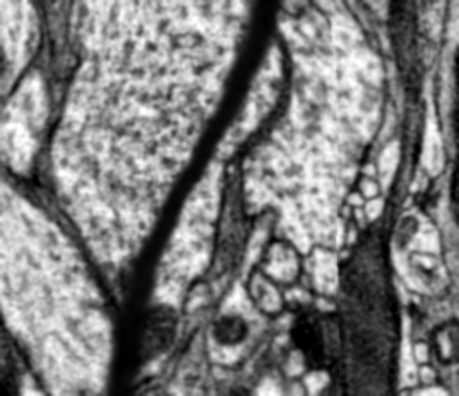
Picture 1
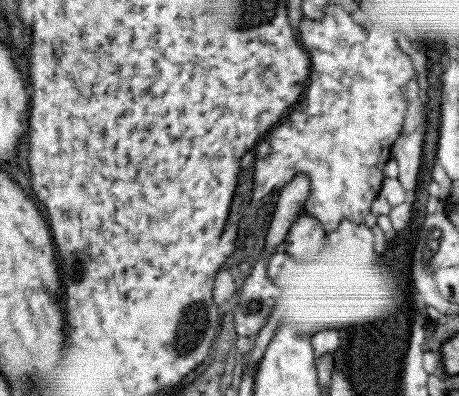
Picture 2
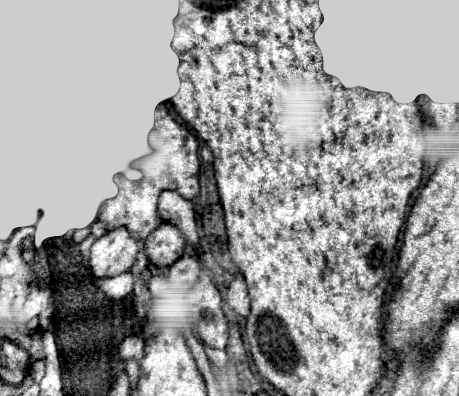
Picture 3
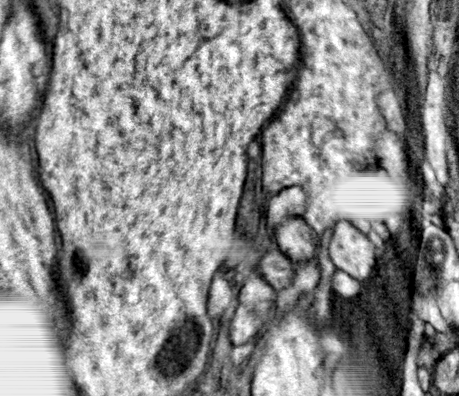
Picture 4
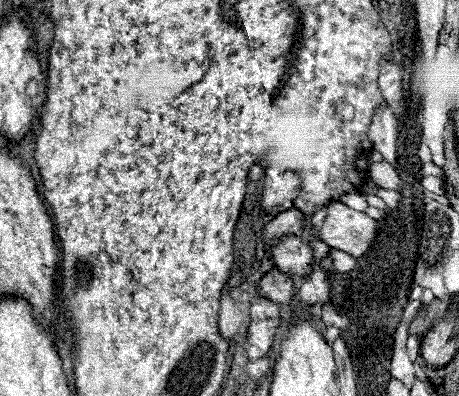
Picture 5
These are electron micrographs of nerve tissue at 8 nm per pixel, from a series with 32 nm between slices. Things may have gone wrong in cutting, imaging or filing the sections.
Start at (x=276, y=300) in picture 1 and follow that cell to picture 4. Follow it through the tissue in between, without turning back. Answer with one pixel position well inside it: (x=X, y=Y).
(x=276, y=268)

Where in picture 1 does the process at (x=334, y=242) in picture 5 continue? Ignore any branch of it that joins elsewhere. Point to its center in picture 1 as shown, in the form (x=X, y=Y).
(x=327, y=270)

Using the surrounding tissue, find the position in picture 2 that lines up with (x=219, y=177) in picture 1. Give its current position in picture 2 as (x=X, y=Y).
(x=233, y=174)

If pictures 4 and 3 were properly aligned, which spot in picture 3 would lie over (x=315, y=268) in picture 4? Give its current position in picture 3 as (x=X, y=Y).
(x=149, y=271)

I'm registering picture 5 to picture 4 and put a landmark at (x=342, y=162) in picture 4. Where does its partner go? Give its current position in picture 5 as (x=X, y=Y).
(x=338, y=147)

